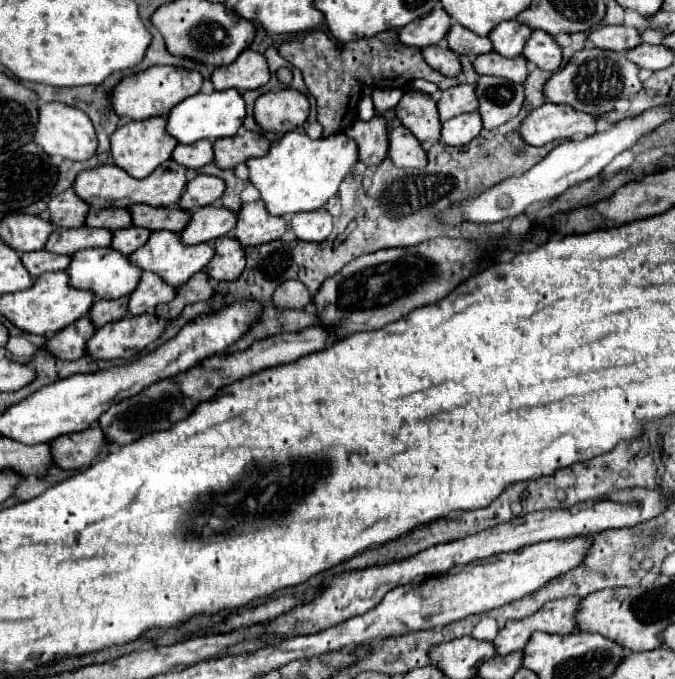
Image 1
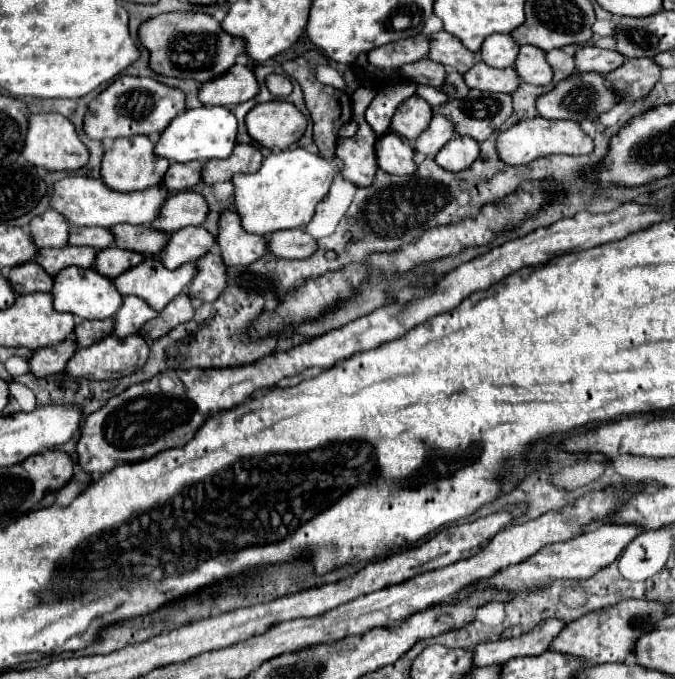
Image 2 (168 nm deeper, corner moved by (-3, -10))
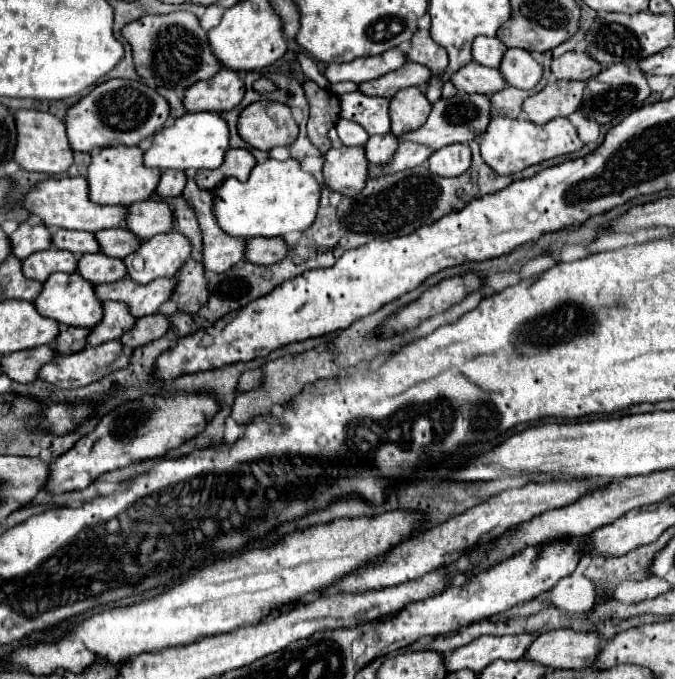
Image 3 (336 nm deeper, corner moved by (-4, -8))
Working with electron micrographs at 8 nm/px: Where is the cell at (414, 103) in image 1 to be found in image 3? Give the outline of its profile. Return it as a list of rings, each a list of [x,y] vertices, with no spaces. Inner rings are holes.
[[[418,87],[400,89],[390,99],[390,121],[392,133],[410,133],[424,125],[430,113],[430,101]]]

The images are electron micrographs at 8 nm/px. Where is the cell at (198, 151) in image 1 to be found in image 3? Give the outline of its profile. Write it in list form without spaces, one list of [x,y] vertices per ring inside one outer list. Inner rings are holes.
[[[168,169],[168,171],[162,171],[160,183],[156,187],[156,193],[162,199],[178,197],[182,193],[184,185],[186,185],[186,175],[184,173],[174,173],[174,169]]]

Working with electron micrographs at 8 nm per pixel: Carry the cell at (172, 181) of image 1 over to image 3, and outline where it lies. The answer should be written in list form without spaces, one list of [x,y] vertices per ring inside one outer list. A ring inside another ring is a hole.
[[[50,177],[34,185],[24,197],[22,207],[28,209],[48,229],[78,229],[96,233],[110,227],[122,227],[122,207],[118,205],[94,205],[86,193],[84,177]]]

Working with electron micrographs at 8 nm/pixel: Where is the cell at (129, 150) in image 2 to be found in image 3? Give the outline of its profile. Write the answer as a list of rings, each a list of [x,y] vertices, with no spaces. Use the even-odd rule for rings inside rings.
[[[110,147],[110,149],[94,149],[92,161],[88,165],[88,191],[90,201],[98,205],[130,205],[136,201],[144,201],[152,197],[160,171],[158,169],[146,169],[142,165],[142,151],[138,147]]]

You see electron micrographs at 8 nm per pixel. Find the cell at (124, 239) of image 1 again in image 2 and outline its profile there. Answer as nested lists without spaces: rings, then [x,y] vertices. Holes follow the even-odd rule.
[[[107,247],[97,253],[95,269],[101,271],[101,275],[115,279],[117,275],[125,273],[129,267],[141,263],[145,255],[139,255],[137,251],[125,251],[121,247]]]

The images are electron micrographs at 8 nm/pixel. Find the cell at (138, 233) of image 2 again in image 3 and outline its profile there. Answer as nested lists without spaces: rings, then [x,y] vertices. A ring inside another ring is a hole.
[[[122,227],[98,231],[94,237],[100,245],[100,253],[114,257],[114,259],[124,259],[140,245],[140,241],[134,241],[134,237],[130,237],[130,233],[126,233],[126,229]]]

